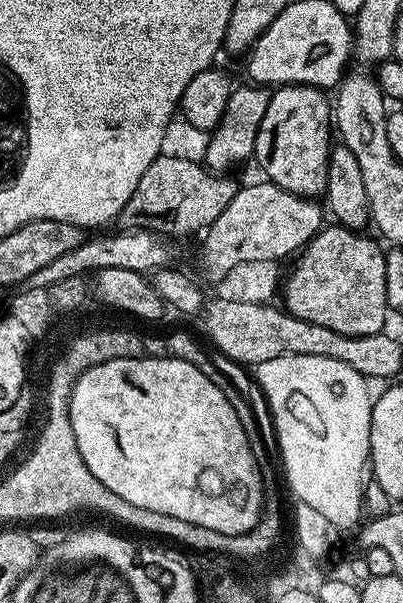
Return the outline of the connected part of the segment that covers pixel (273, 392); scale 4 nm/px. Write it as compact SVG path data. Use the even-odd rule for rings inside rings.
M316 356L273 358L269 362L254 365L253 372L268 406L271 407L271 416L275 419L279 452L283 455L283 468L287 471L287 484L295 491L294 499L313 506L340 530L351 527L354 529L360 523L359 515L363 516L365 512L365 469L371 454L373 392L367 389L368 377L357 374L357 370L353 370L353 366L345 366L345 362L337 362L337 358Z

